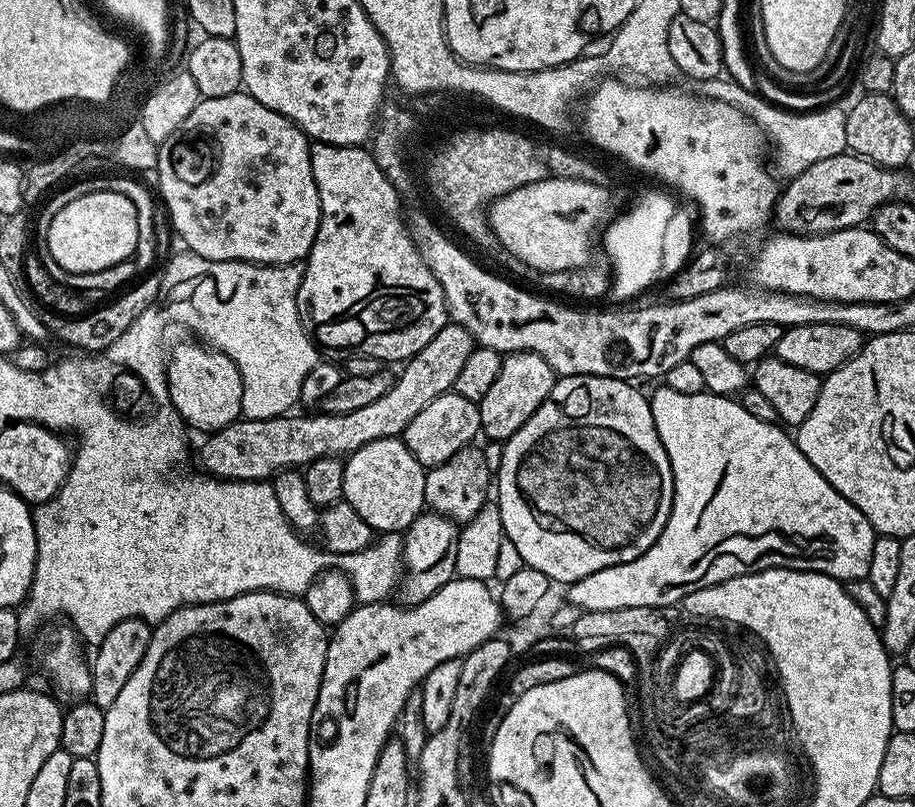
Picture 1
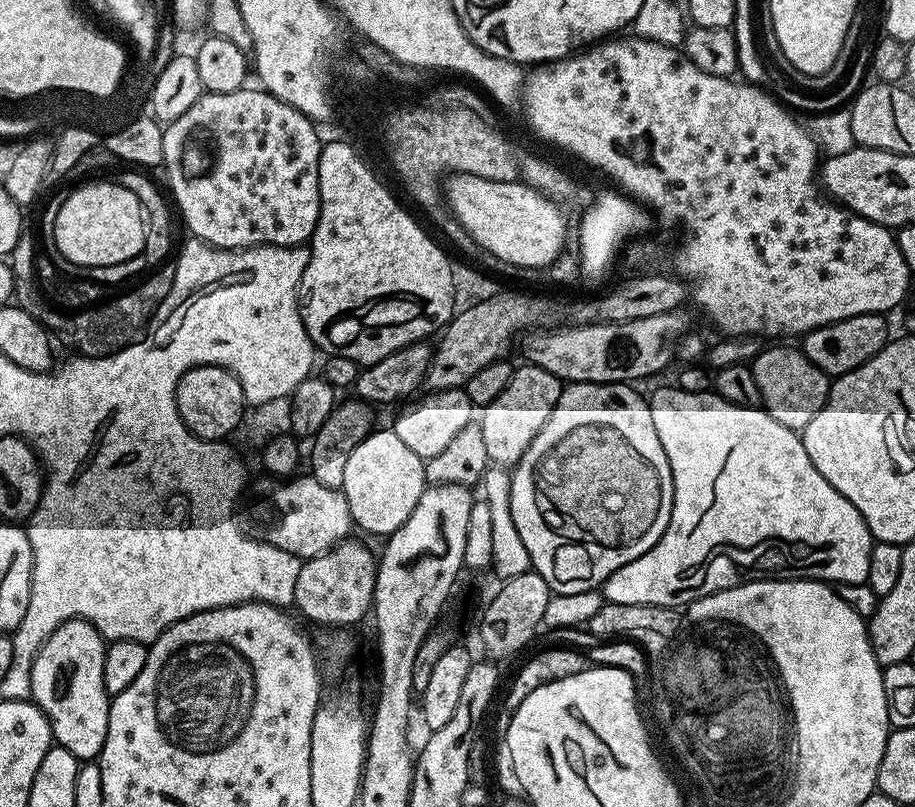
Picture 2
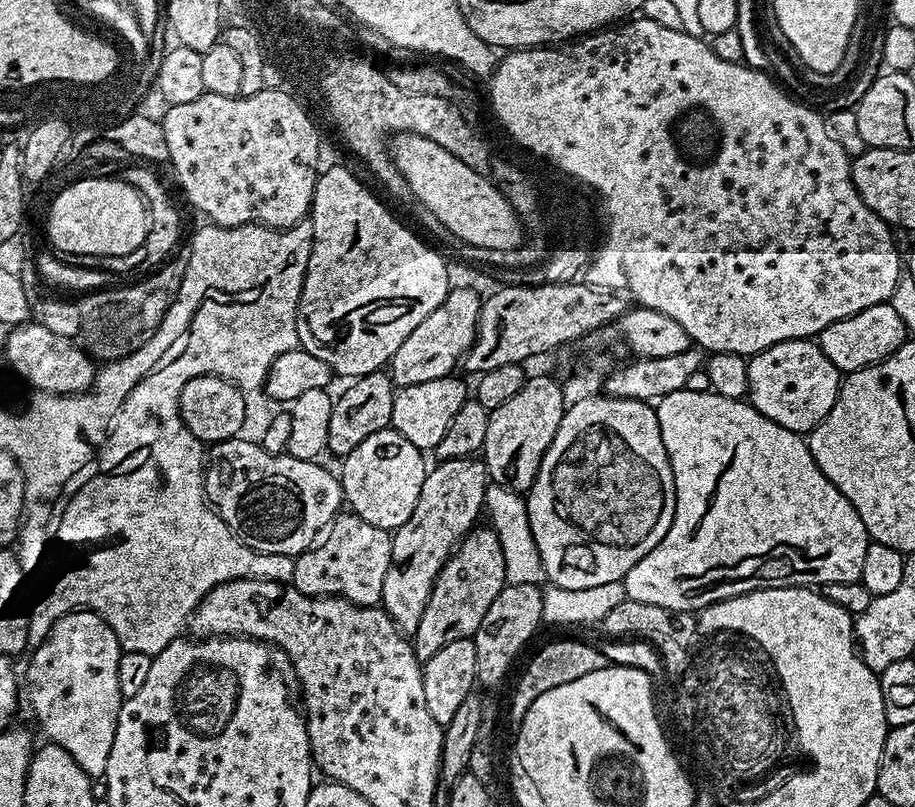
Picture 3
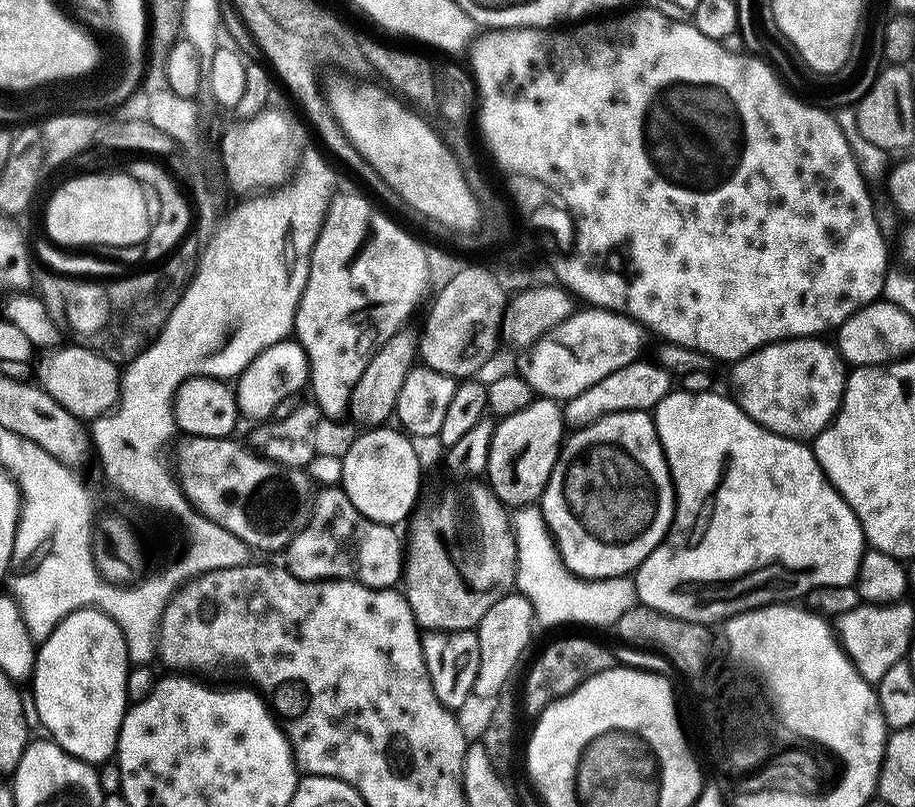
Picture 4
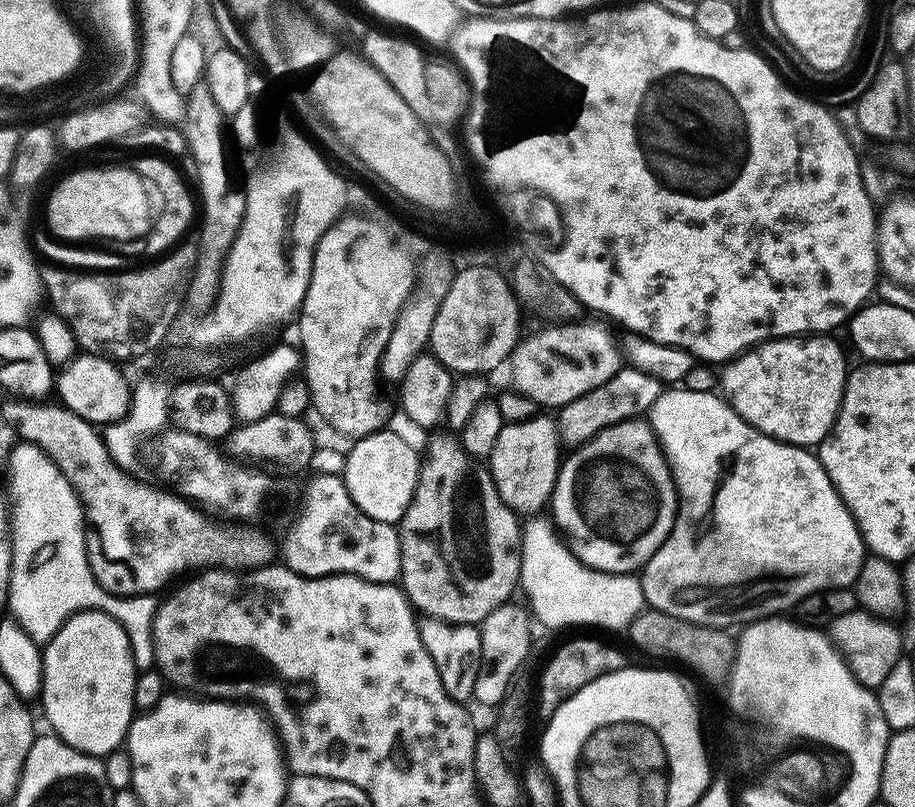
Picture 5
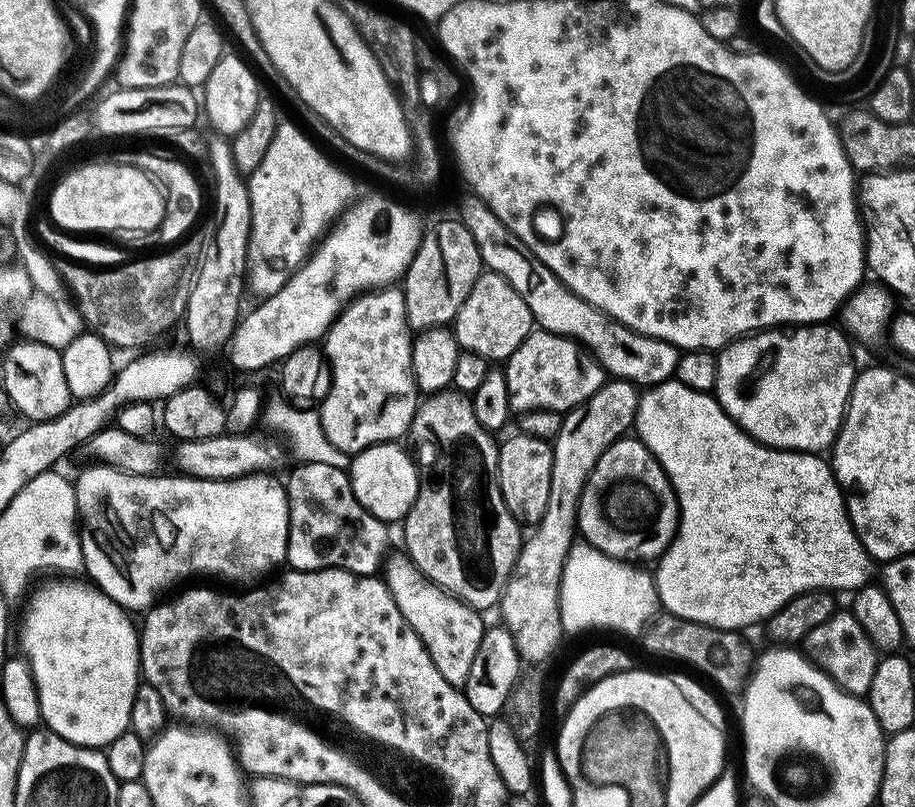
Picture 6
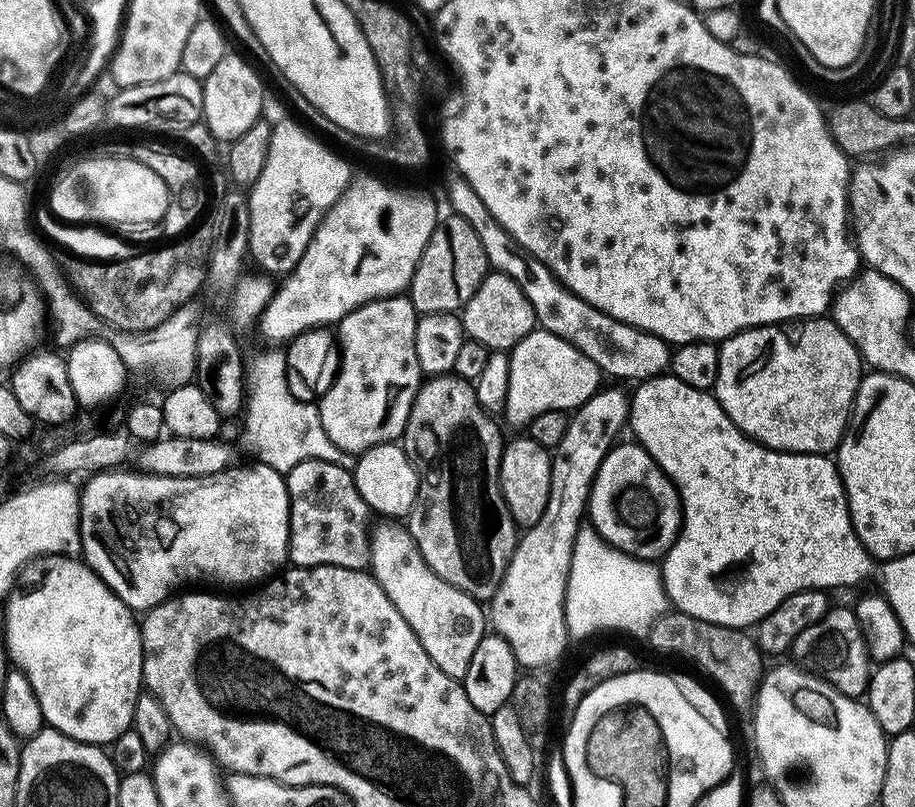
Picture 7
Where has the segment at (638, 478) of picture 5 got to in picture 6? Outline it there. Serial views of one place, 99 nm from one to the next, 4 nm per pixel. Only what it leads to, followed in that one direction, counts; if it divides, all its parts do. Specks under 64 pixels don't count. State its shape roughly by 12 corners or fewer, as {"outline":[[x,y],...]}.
{"outline":[[639,438],[615,440],[576,506],[616,560],[655,561],[676,491]]}

